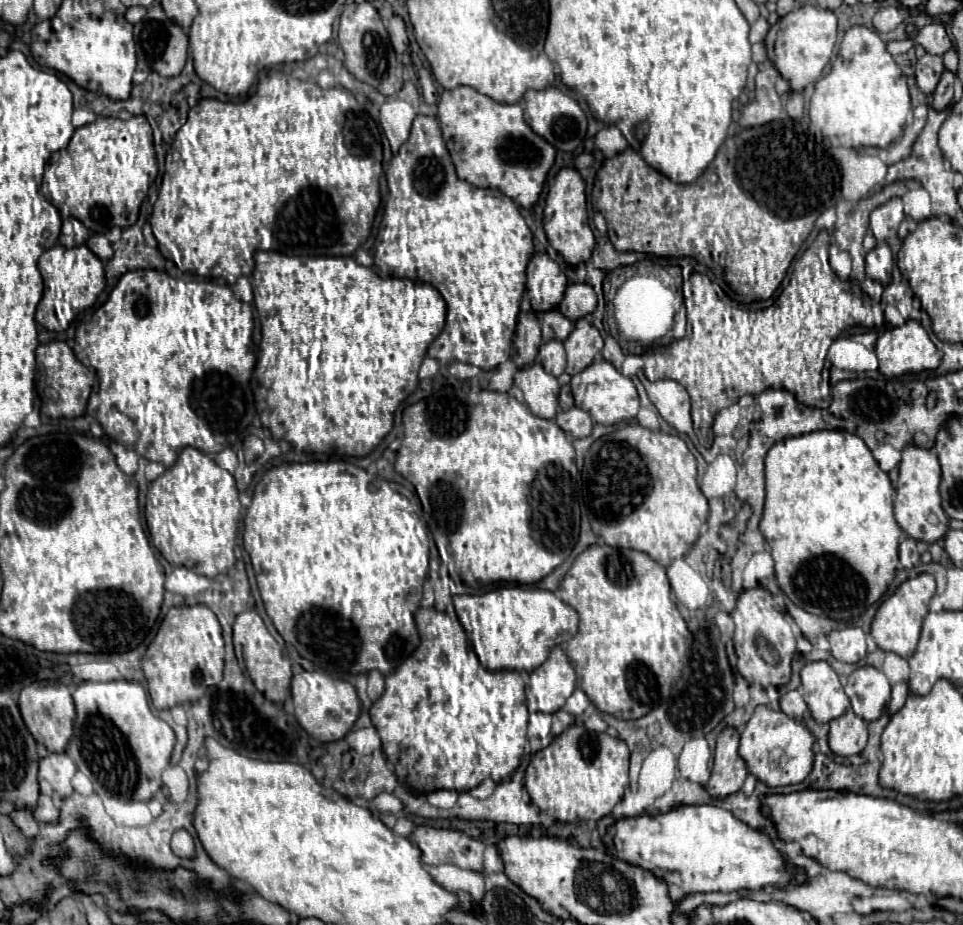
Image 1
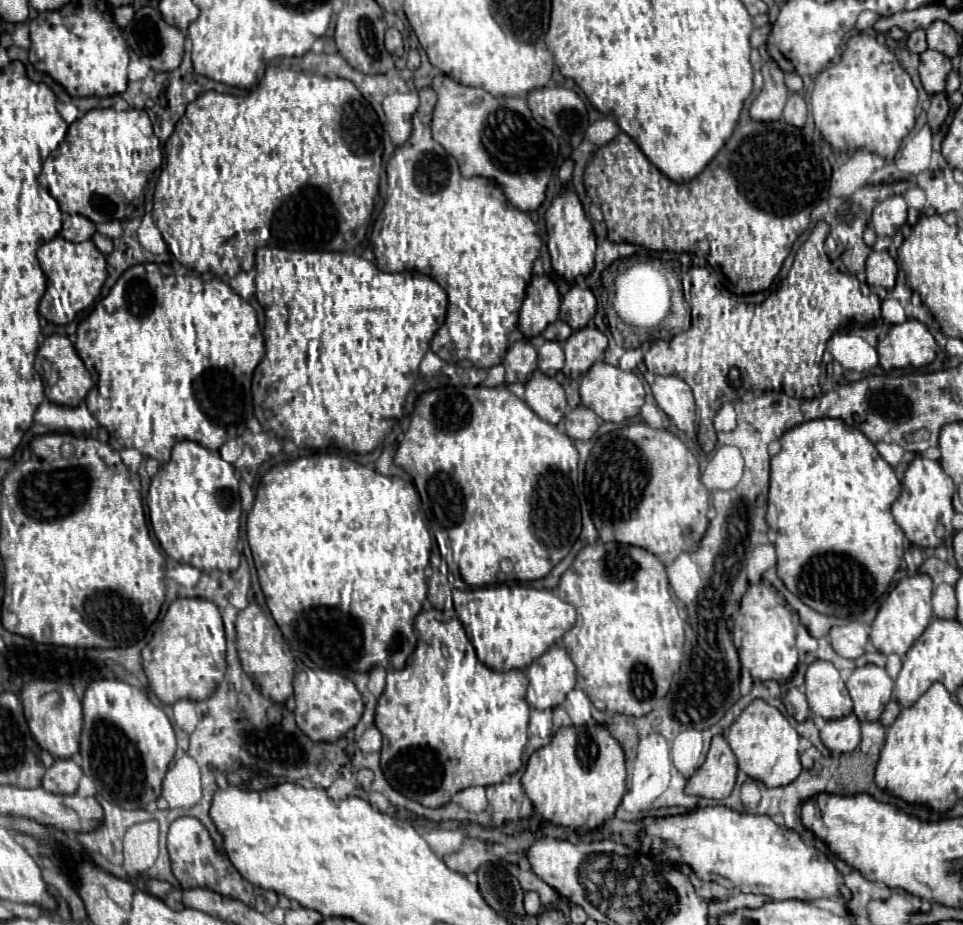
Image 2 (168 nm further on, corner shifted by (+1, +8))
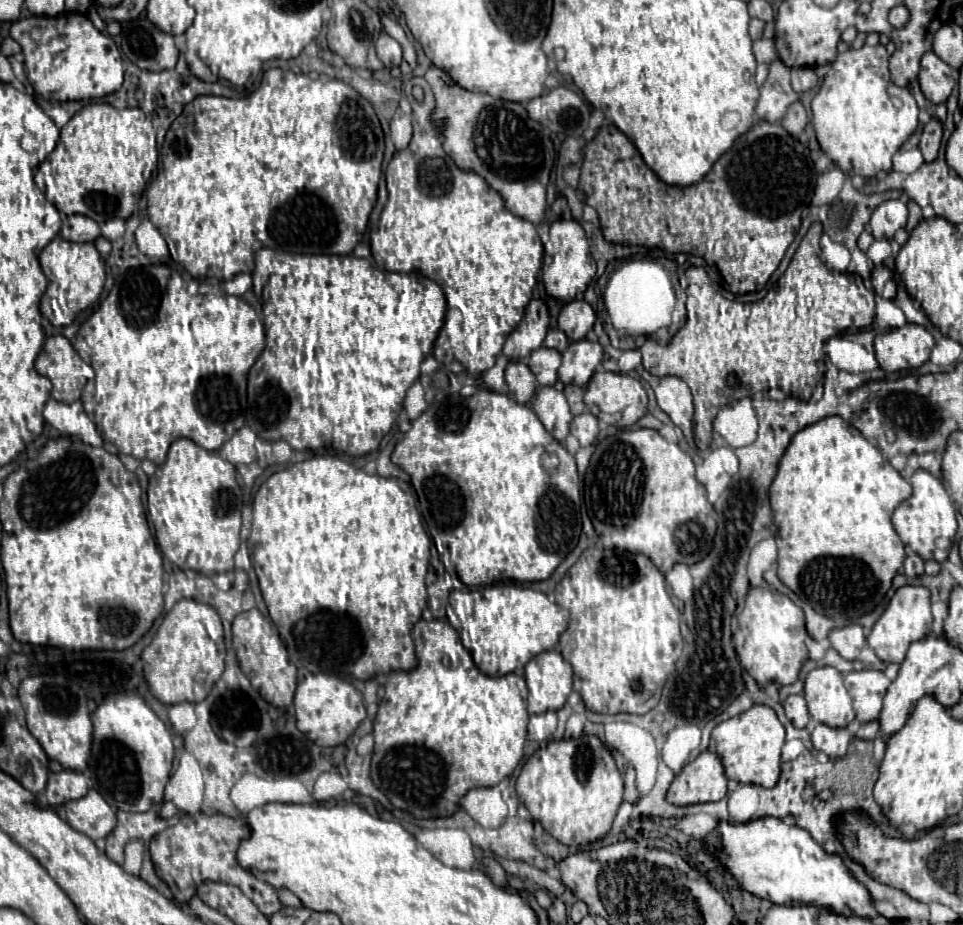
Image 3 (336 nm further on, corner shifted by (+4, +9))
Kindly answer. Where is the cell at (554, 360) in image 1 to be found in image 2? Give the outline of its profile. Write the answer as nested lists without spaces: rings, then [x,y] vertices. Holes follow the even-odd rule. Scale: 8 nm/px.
[[[544,341],[538,349],[538,369],[546,371],[546,375],[554,377],[564,365],[564,351],[558,341]]]

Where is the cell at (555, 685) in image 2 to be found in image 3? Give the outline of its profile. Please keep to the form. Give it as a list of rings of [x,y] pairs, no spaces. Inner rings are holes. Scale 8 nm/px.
[[[549,650],[527,662],[525,680],[529,688],[529,714],[543,714],[547,710],[557,712],[573,690],[573,668],[563,660],[559,650]]]

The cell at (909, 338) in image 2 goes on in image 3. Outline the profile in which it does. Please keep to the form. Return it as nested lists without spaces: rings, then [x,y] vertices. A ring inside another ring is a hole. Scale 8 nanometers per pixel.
[[[905,324],[875,336],[875,358],[887,372],[917,368],[929,360],[935,340],[923,326]]]

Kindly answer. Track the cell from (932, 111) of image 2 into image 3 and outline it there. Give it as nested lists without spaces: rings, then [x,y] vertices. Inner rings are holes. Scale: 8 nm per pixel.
[[[931,118],[931,122],[925,124],[923,134],[921,134],[921,142],[919,142],[919,150],[925,158],[925,162],[933,162],[937,158],[939,146],[941,146],[941,136],[943,136],[941,122],[937,118]]]

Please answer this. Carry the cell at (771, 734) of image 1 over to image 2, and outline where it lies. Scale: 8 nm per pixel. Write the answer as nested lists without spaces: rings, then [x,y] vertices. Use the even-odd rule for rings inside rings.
[[[754,699],[742,711],[742,715],[730,727],[726,739],[738,759],[738,767],[748,777],[762,781],[766,787],[780,787],[792,783],[802,773],[802,763],[798,753],[798,743],[800,743],[798,731],[788,723],[788,719],[776,707],[768,705],[762,699]]]

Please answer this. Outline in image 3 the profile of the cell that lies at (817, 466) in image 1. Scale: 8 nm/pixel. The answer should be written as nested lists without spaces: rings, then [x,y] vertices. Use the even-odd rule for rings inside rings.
[[[829,416],[823,418],[807,428],[803,428],[799,434],[795,434],[795,438],[791,440],[791,446],[787,448],[785,456],[779,462],[779,470],[777,476],[769,488],[769,498],[771,498],[771,510],[773,510],[773,520],[779,532],[779,580],[791,588],[805,604],[809,604],[815,612],[825,614],[829,618],[833,618],[835,622],[855,622],[861,616],[869,614],[879,602],[883,602],[883,598],[887,596],[889,588],[891,588],[891,580],[897,574],[897,570],[903,566],[905,560],[905,544],[901,542],[901,538],[897,536],[893,524],[891,524],[891,514],[893,510],[911,496],[911,484],[881,456],[881,450],[877,446],[873,446],[867,438],[863,438],[863,434],[859,430],[855,430],[853,426],[849,428],[849,424],[839,418],[839,416]]]

